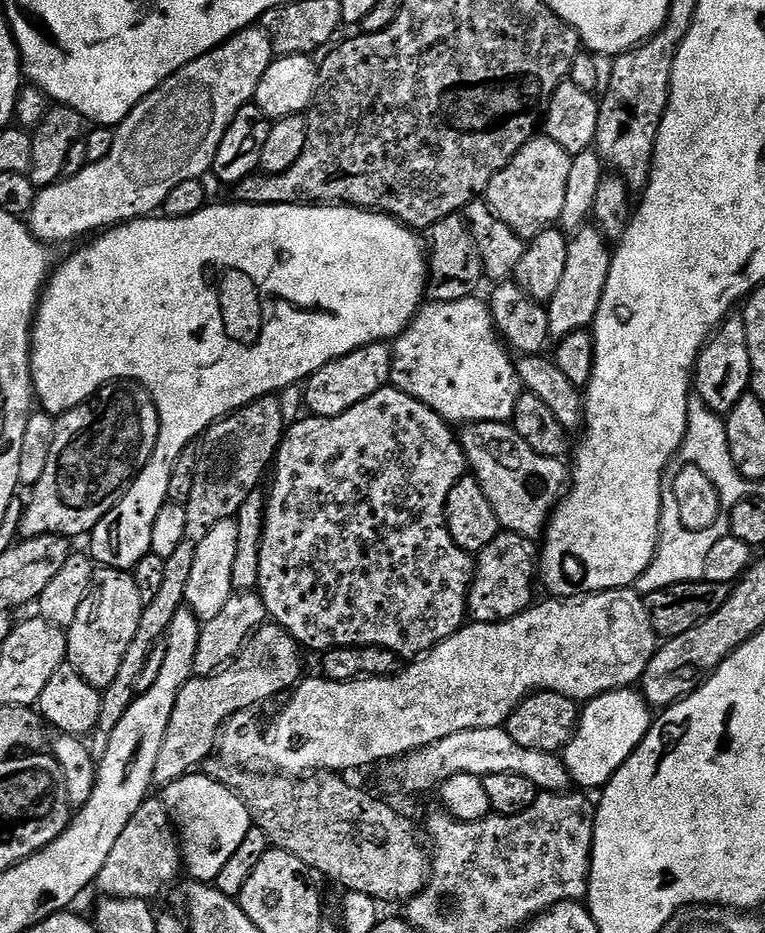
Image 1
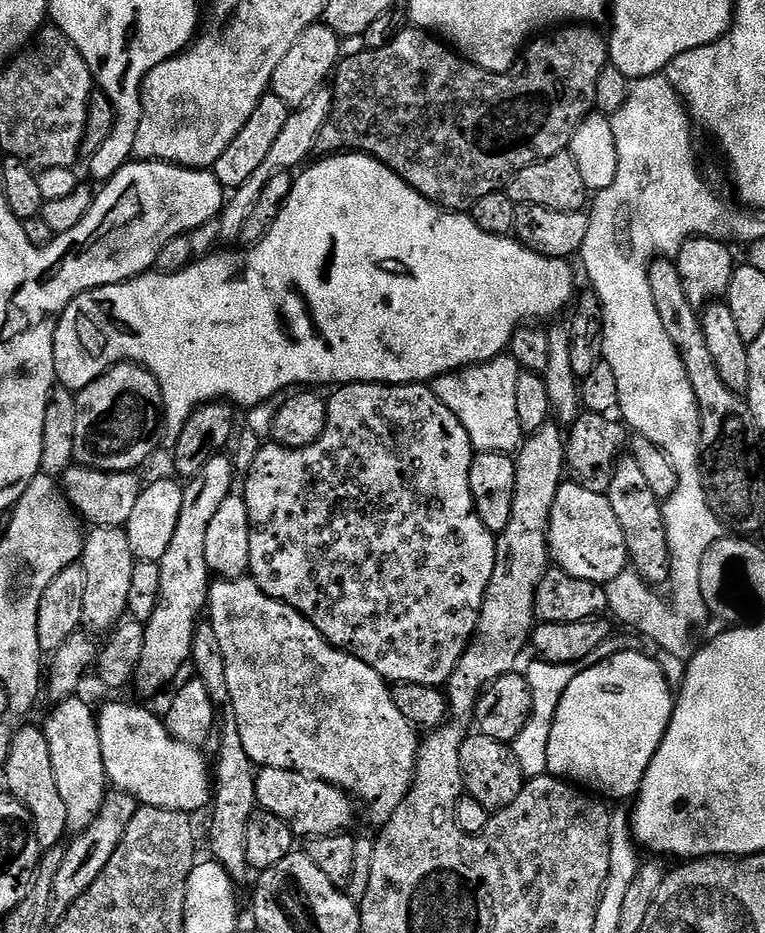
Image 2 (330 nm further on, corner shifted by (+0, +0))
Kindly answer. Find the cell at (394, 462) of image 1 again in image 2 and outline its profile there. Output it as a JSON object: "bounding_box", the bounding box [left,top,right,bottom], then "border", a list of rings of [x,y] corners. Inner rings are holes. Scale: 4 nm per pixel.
{"bounding_box":[242,383,496,686],"border":[[[427,383],[422,384],[342,384],[335,389],[336,392],[331,397],[327,397],[328,406],[328,424],[324,427],[324,432],[316,441],[305,448],[285,448],[283,444],[268,442],[265,448],[260,448],[256,452],[256,457],[252,460],[252,465],[248,468],[248,477],[244,480],[244,489],[242,495],[246,502],[246,510],[250,514],[250,566],[248,571],[251,579],[256,581],[257,586],[270,598],[280,600],[283,604],[289,604],[294,610],[301,612],[309,622],[311,622],[319,632],[336,648],[348,652],[354,658],[358,658],[362,662],[366,662],[366,666],[370,666],[374,670],[378,670],[378,674],[393,685],[397,684],[421,684],[422,686],[444,686],[447,685],[450,674],[454,674],[454,670],[458,666],[458,662],[462,658],[462,654],[468,648],[468,642],[476,633],[478,626],[478,618],[482,610],[482,602],[486,598],[486,586],[490,586],[490,574],[494,574],[494,558],[496,557],[496,536],[482,522],[482,518],[478,518],[476,507],[474,506],[474,498],[470,494],[470,466],[472,465],[472,457],[474,449],[466,426],[462,426],[462,422],[458,422],[455,416],[441,400],[436,397],[436,393],[432,391]]]}

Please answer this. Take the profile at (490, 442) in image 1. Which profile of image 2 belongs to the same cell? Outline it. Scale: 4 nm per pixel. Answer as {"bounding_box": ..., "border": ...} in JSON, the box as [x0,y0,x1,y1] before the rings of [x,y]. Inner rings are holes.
{"bounding_box":[548,482,630,586],"border":[[[575,482],[561,484],[554,498],[554,510],[550,514],[548,527],[548,551],[551,563],[566,574],[605,586],[614,578],[618,578],[618,574],[625,572],[630,564],[626,538],[622,538],[622,526],[618,526],[618,518],[610,506],[607,495],[594,494],[594,490],[586,490],[586,486]]]}

